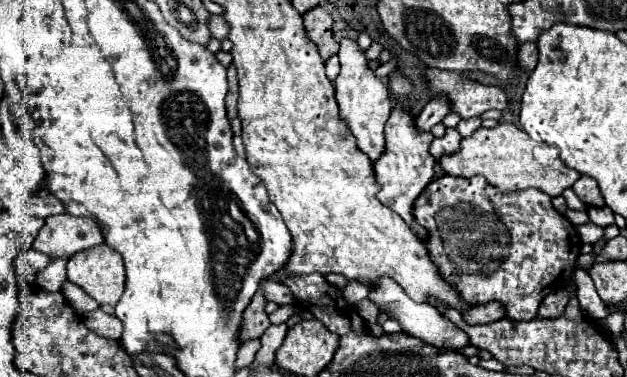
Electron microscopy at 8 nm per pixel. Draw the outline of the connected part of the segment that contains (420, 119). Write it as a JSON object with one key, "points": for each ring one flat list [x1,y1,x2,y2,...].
{"points":[[432,98,426,106,424,106,424,110,416,116,416,120,414,120,414,126,418,128,418,130,424,130,424,132,428,132,434,124,438,124,438,122,442,122,442,118,446,116,450,112,450,104,446,102,446,98]]}

